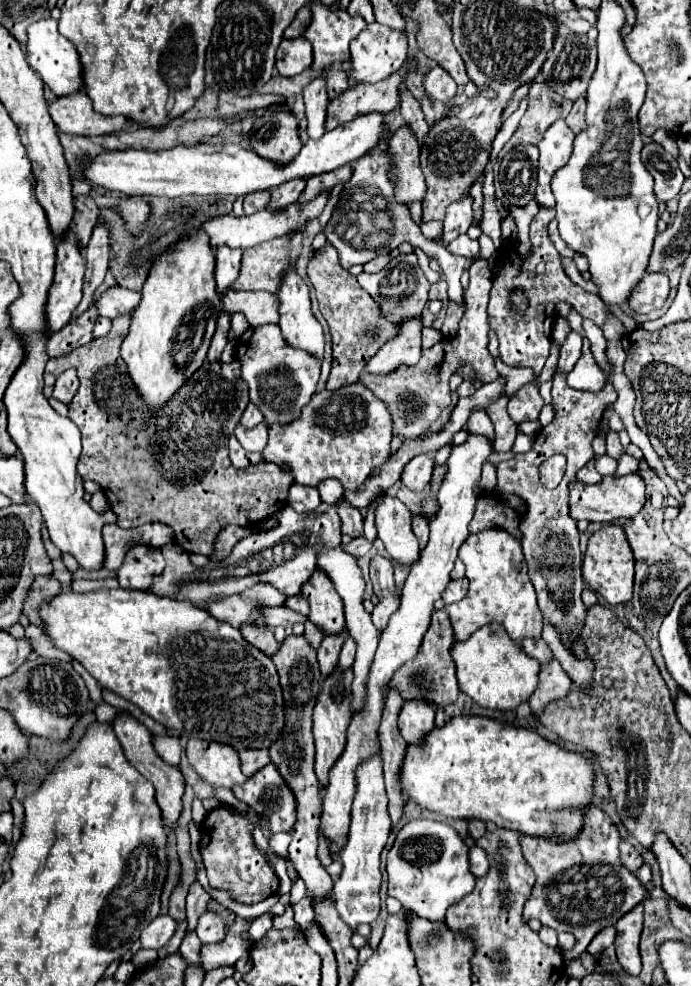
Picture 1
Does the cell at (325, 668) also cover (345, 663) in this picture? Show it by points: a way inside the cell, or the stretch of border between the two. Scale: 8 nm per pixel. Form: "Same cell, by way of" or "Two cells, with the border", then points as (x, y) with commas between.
Two cells, with the border (337, 667), (342, 646), (344, 645), (346, 638), (348, 637)

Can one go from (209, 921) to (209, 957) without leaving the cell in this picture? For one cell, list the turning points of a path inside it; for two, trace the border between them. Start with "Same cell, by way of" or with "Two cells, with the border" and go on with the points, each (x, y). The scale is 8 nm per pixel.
Two cells, with the border (203, 945), (210, 945), (211, 943), (220, 942), (221, 939), (224, 939), (226, 937), (226, 934), (229, 931)

